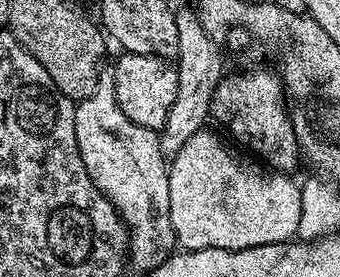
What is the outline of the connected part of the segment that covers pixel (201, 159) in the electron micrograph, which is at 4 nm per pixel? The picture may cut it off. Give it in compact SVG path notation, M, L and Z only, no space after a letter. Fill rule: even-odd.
M203 128L184 144L184 148L178 154L173 155L169 163L170 172L170 222L174 225L174 238L179 242L183 251L188 250L247 250L256 248L264 244L276 244L277 242L289 242L298 234L298 225L301 222L301 204L302 204L302 187L298 182L294 183L289 173L280 171L275 168L267 168L261 161L253 160L249 162L246 158L241 158L233 145L225 146L216 135L210 131L210 128Z

